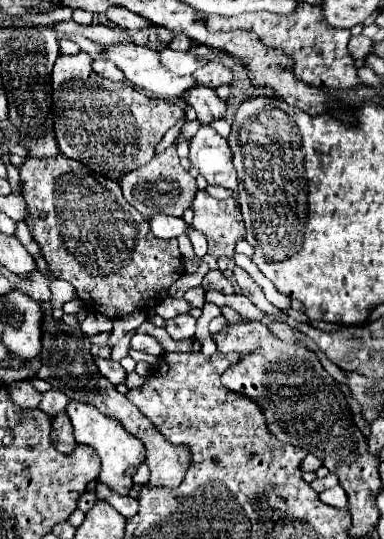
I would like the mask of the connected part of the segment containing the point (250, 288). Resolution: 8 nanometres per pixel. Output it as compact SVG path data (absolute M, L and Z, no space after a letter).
M235 267L235 279L237 279L237 283L239 283L239 287L241 287L241 293L245 295L245 297L249 297L253 303L255 303L255 307L257 309L261 309L265 315L271 315L271 317L277 317L277 319L289 319L289 315L285 315L281 309L277 309L275 305L271 305L269 301L267 301L267 297L263 295L263 291L261 291L261 287L251 279L251 275L247 273L247 271L243 271L241 267Z

